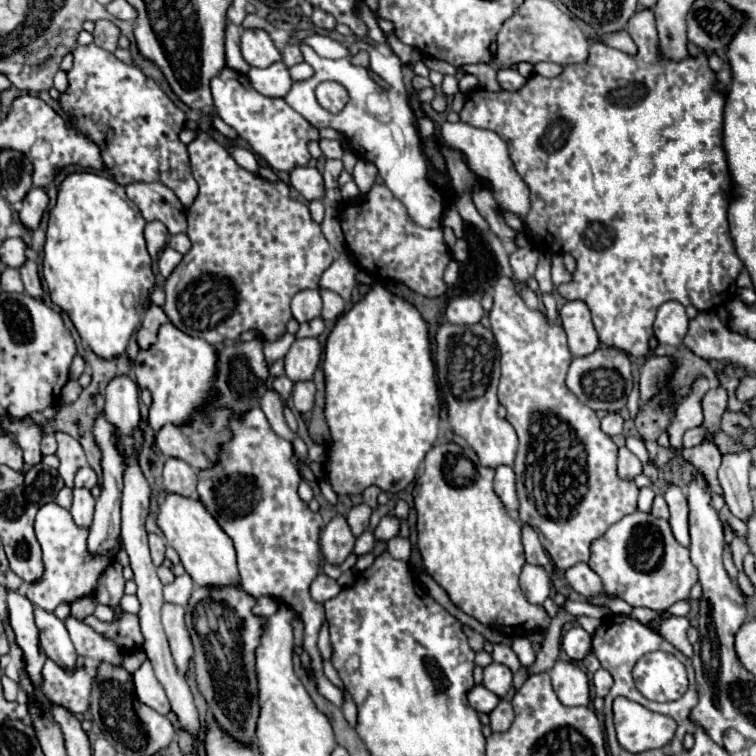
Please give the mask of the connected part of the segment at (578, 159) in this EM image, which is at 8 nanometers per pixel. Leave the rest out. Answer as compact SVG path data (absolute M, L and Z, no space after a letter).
M640 10L630 18L627 27L634 41L637 41L638 52L634 56L624 54L620 50L614 50L604 44L592 44L590 56L586 62L580 64L568 64L564 66L562 74L556 78L544 78L544 76L530 76L526 86L518 92L488 92L484 88L474 90L462 112L460 118L466 124L472 124L476 128L488 128L494 130L502 140L506 140L510 148L510 158L514 162L516 172L522 176L522 180L530 188L530 200L532 208L524 220L526 228L532 230L534 236L538 236L538 242L548 252L558 254L572 254L576 258L576 272L574 280L570 284L558 286L558 292L566 300L584 300L592 312L592 322L598 332L598 338L606 346L614 346L624 350L626 354L634 358L646 358L650 354L648 340L652 338L652 324L654 316L660 304L668 300L676 300L684 306L696 306L700 312L714 310L718 306L728 304L728 300L734 300L738 294L736 278L742 272L744 264L736 256L734 242L730 238L728 230L728 206L732 202L732 178L726 162L726 152L722 146L722 112L724 112L724 100L726 94L722 90L714 90L718 84L716 72L708 64L708 56L700 52L696 58L688 56L684 60L670 60L664 58L658 50L658 32L652 10Z

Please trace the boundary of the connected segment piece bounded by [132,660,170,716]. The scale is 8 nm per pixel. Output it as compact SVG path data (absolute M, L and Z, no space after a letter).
M146 660L132 676L134 676L134 686L136 686L136 694L138 694L140 702L144 702L146 706L150 706L156 712L166 716L170 712L170 702L166 698L162 684L154 676L154 668L152 668L150 660Z

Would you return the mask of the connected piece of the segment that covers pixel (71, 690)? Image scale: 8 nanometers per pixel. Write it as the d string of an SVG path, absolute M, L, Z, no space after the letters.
M46 660L42 676L42 692L54 704L64 706L72 714L82 714L88 710L88 696L92 676L96 674L96 666L88 664L76 670L64 670L56 662Z

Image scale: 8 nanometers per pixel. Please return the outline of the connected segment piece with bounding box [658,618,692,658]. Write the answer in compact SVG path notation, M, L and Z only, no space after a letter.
M668 618L668 620L664 620L662 622L662 626L660 626L660 634L674 646L674 648L678 648L684 656L692 656L692 644L688 642L688 638L686 638L686 630L688 630L688 626L690 626L690 622L686 620L686 618Z

